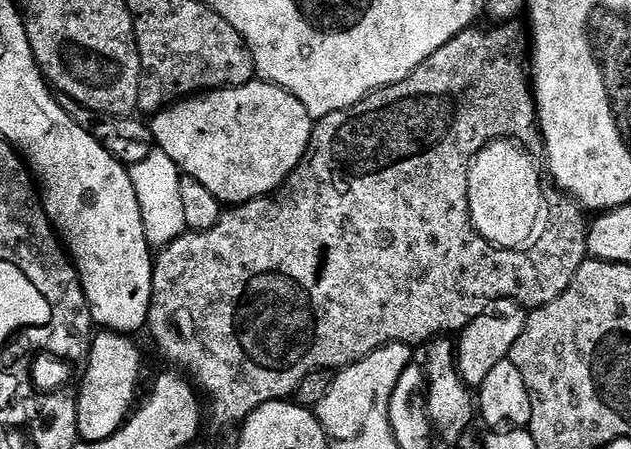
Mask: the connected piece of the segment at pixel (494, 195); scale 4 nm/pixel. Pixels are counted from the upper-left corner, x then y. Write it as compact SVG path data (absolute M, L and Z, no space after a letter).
M514 139L493 140L475 155L467 172L471 225L494 248L519 250L536 235L535 227L543 212L543 180L527 152L530 151Z

